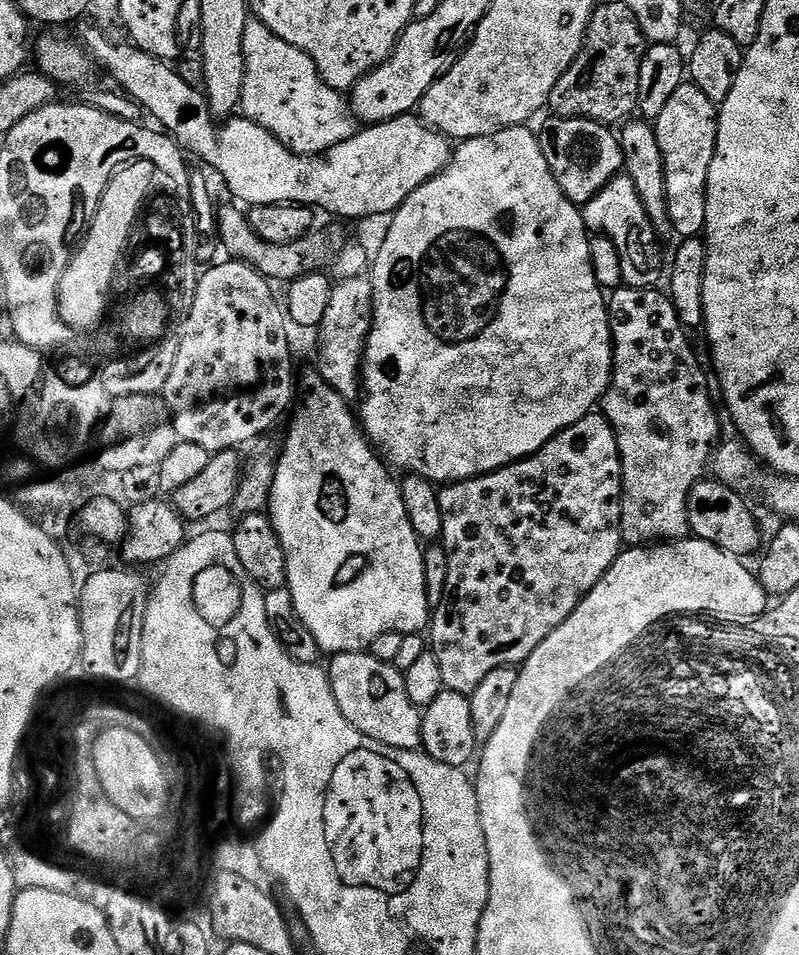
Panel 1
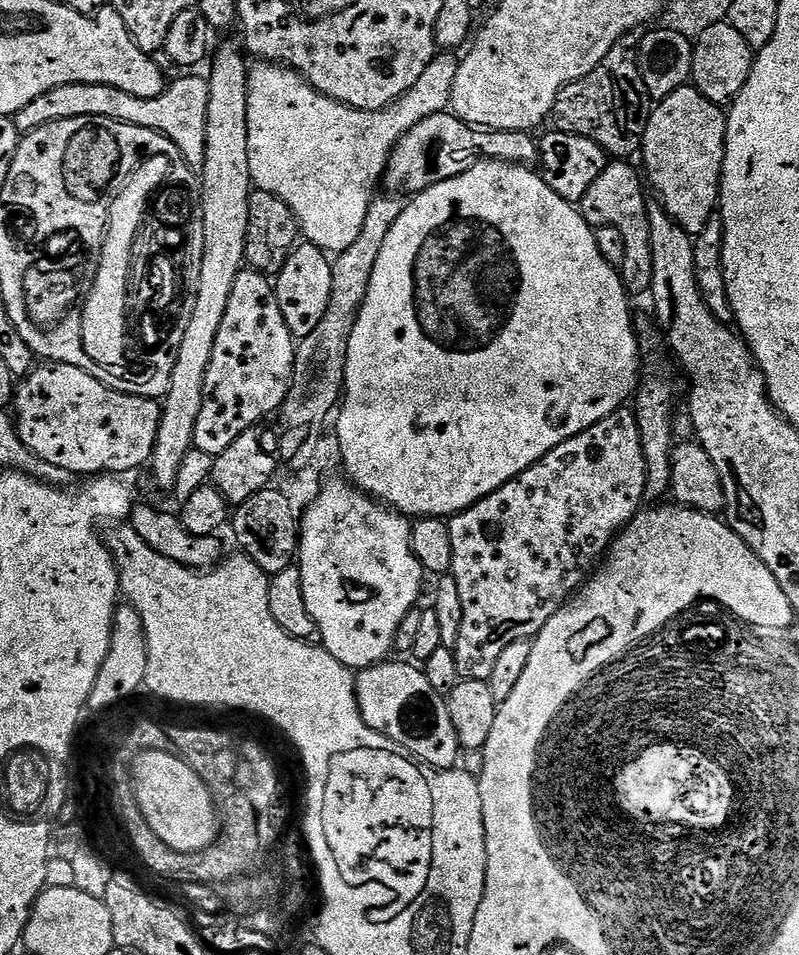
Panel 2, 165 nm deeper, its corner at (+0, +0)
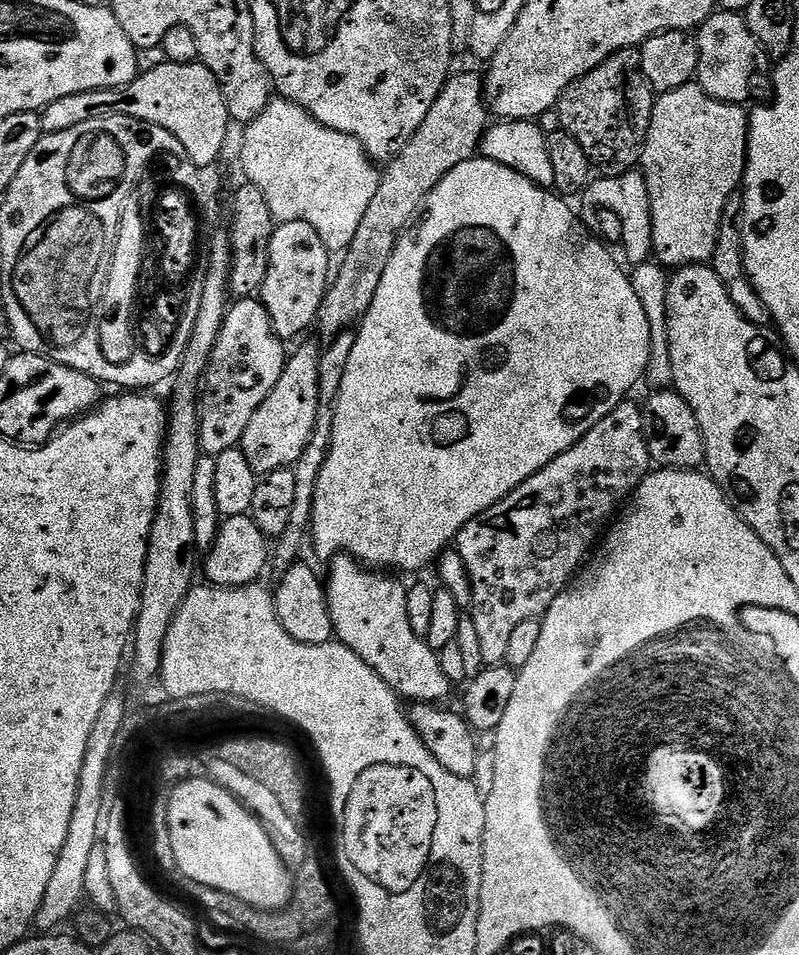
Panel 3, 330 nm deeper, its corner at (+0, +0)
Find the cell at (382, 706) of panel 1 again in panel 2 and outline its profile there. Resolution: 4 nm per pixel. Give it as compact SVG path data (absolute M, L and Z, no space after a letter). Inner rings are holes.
M389 658L355 673L360 716L370 730L378 730L378 734L398 742L421 764L439 769L456 768L462 749L458 734L454 734L454 722L450 722L447 699L430 686L423 667L407 663Z

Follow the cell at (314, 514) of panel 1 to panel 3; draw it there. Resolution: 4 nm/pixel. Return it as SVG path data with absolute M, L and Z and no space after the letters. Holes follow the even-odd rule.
M343 554L331 561L329 568L332 569L329 570L328 576L326 572L326 591L335 639L350 650L354 650L354 654L358 654L358 658L362 658L362 662L366 662L366 666L376 671L395 690L396 695L405 701L421 704L444 702L444 699L454 692L454 685L446 678L440 665L439 655L429 646L425 637L414 634L414 629L410 626L410 618L406 618L408 597L406 584L395 580L395 578L400 579L395 575L373 570L361 564L359 560L353 560L351 556Z

